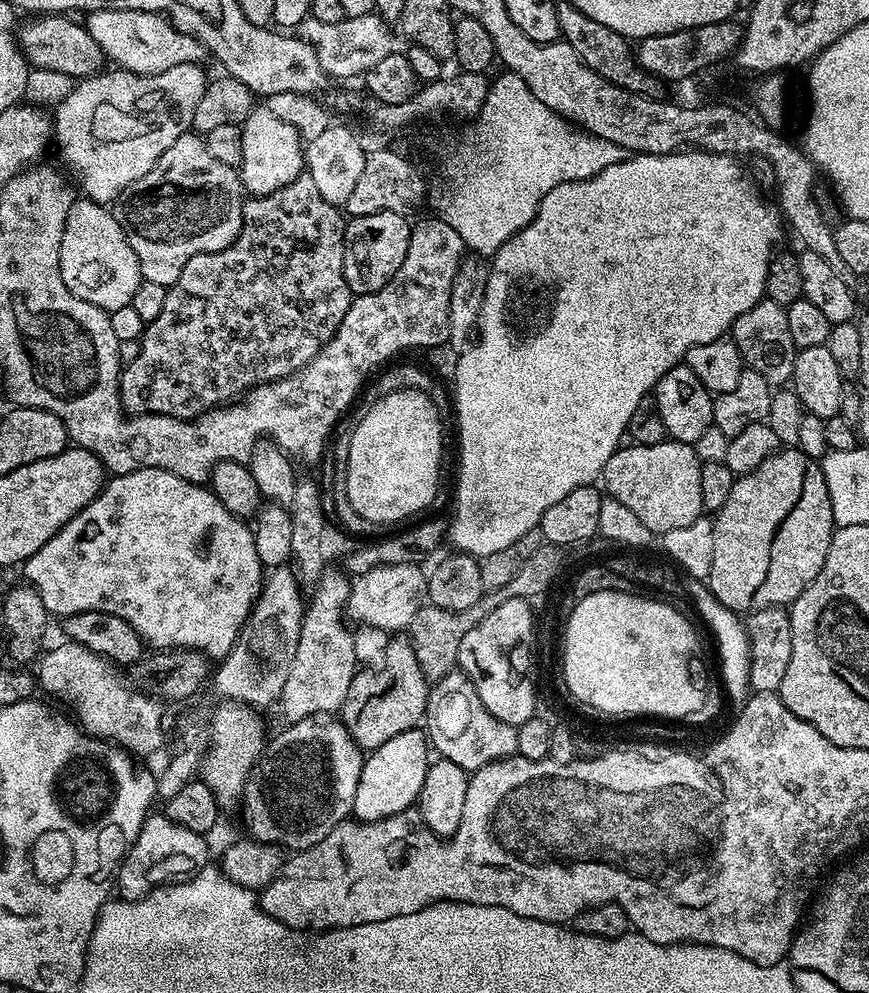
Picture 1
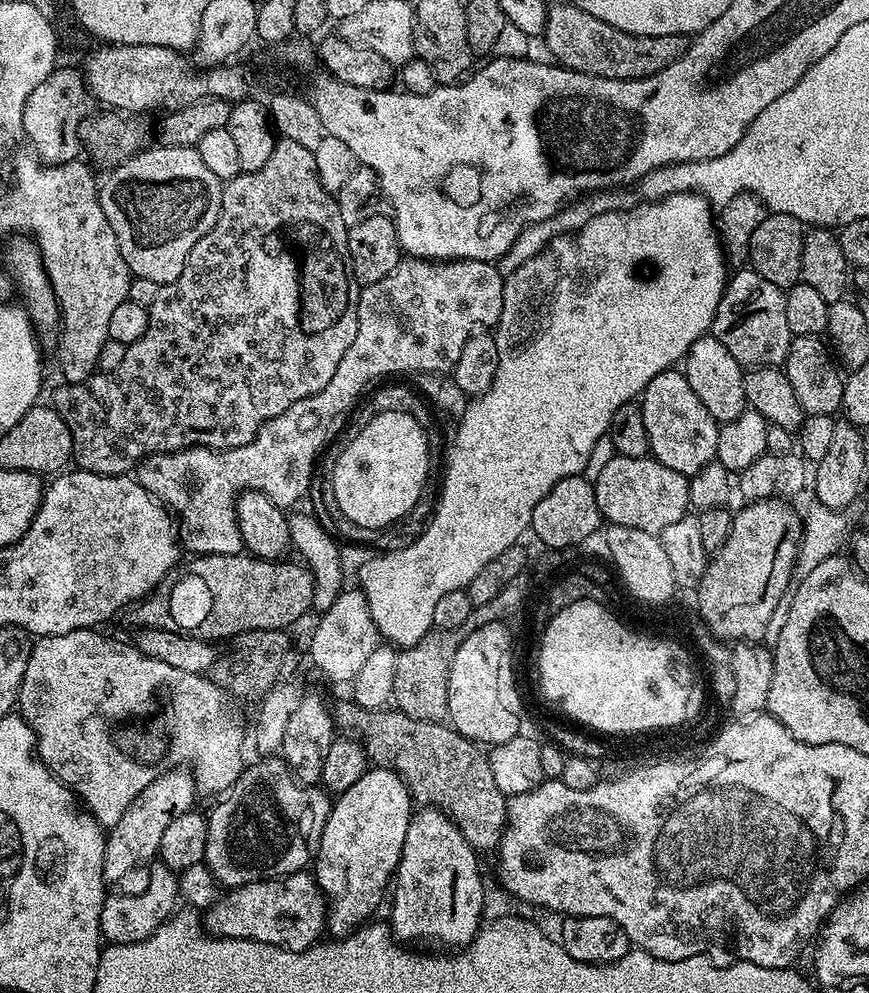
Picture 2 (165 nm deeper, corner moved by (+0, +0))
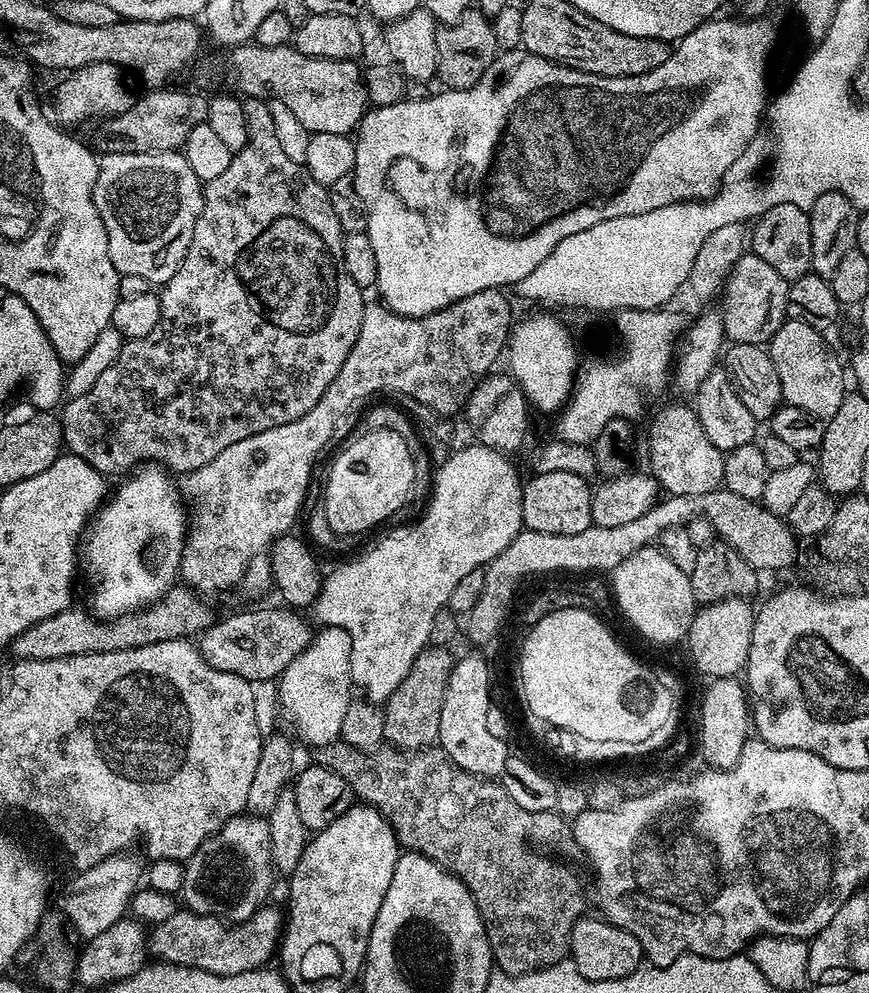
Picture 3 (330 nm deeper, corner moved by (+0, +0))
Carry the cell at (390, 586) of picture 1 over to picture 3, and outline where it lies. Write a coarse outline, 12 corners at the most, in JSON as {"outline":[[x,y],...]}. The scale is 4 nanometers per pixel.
{"outline":[[321,627],[279,677],[291,735],[340,740],[350,634]]}

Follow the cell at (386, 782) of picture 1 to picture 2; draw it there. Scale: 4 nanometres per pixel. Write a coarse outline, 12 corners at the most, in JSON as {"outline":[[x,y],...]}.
{"outline":[[390,768],[335,797],[314,860],[329,937],[375,917],[414,801]]}

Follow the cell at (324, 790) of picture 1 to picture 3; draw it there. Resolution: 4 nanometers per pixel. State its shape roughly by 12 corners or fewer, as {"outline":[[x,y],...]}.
{"outline":[[241,814],[184,864],[185,909],[249,920],[272,892],[267,819]]}

